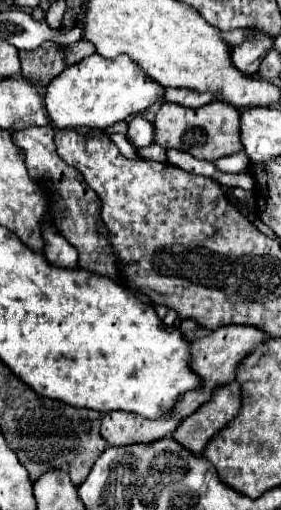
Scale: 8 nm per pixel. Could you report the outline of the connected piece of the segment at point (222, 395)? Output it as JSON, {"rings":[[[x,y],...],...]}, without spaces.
{"rings":[[[237,382],[215,390],[213,398],[195,414],[185,418],[173,432],[175,442],[187,446],[191,454],[201,454],[203,446],[217,434],[241,408],[241,388]]]}

